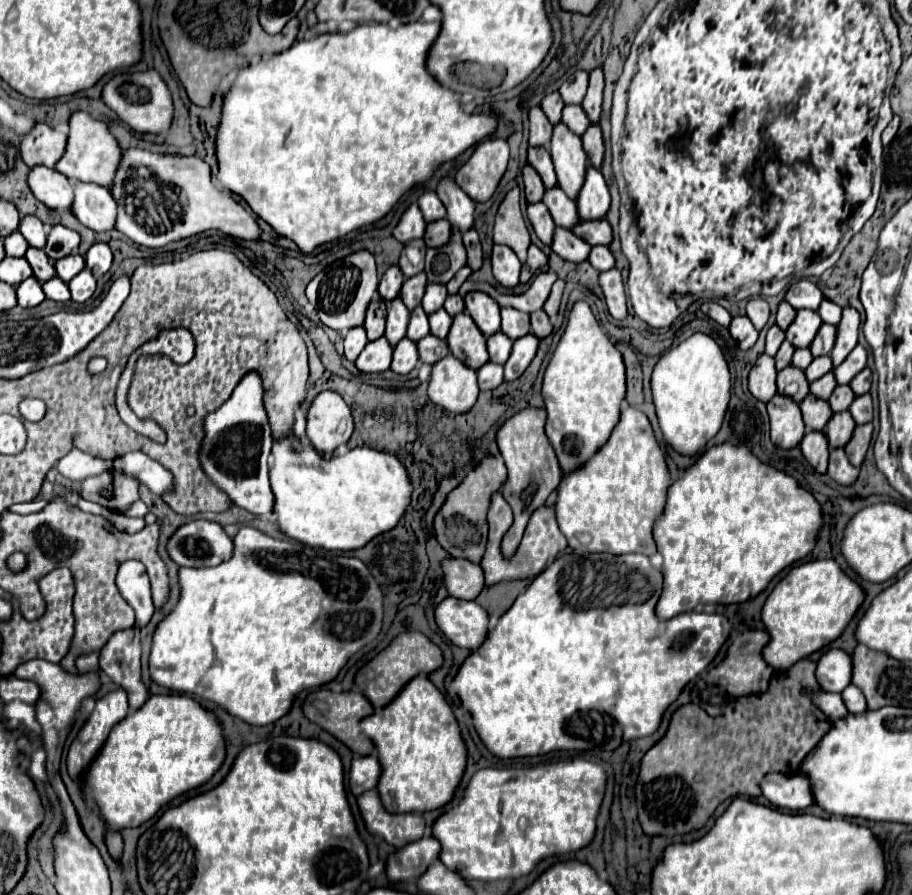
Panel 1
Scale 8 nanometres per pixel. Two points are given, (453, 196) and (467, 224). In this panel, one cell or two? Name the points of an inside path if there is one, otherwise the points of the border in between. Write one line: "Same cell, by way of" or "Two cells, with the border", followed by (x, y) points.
Same cell, by way of (463, 222)

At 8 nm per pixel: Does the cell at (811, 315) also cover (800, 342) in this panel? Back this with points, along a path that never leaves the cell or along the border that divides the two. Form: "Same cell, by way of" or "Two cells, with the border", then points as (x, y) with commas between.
Same cell, by way of (811, 328)

